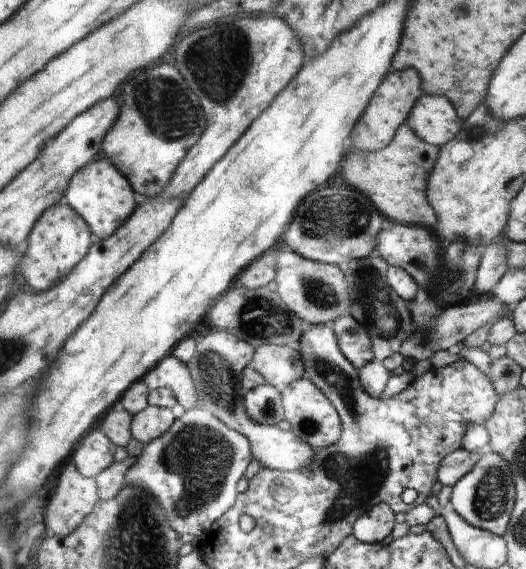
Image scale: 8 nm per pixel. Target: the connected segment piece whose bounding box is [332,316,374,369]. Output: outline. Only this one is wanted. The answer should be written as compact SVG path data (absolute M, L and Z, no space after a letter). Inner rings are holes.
M342 316L332 328L338 336L338 344L342 344L342 352L358 369L374 359L370 336L352 316Z

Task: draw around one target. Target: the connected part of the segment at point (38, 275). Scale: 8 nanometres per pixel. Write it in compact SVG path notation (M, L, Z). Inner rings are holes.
M70 204L54 206L42 214L30 238L30 248L21 260L22 270L28 282L38 290L46 292L66 280L89 255L93 247L94 233L88 221Z

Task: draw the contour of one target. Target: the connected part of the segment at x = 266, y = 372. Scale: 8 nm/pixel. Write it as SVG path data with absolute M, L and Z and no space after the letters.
M260 346L258 356L254 356L254 364L266 382L274 384L274 388L288 387L290 382L304 376L304 366L300 360L300 352L284 346Z

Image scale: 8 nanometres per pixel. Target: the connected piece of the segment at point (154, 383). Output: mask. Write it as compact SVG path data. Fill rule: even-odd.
M168 356L150 376L146 376L146 382L150 388L170 388L176 392L180 398L182 406L186 406L186 411L196 408L198 404L198 394L196 394L196 384L192 380L190 368L176 356Z

